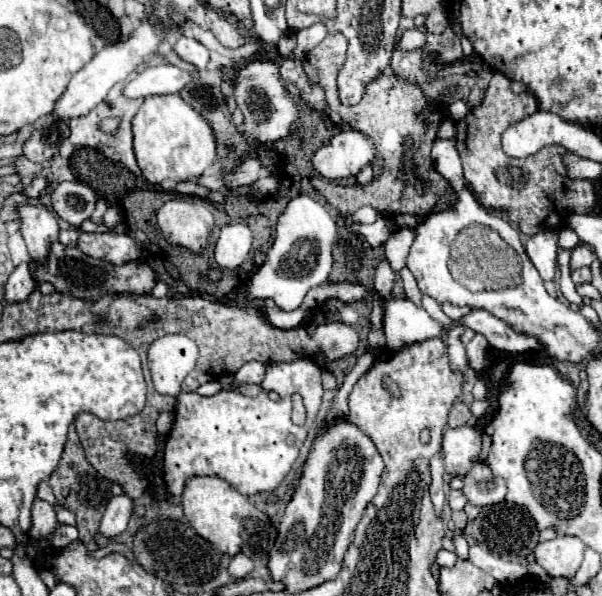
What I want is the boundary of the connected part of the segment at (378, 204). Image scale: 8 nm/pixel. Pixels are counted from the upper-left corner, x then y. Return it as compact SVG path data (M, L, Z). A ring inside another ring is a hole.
M337 32L333 36L327 36L323 42L319 42L307 54L307 60L319 72L319 84L325 92L325 100L329 104L331 114L337 120L341 120L341 124L347 124L353 130L373 140L377 152L383 156L383 172L375 176L367 186L353 184L341 188L329 180L323 180L321 176L311 178L311 186L321 196L325 196L335 210L343 214L355 212L361 206L373 206L379 214L391 220L393 228L415 230L419 224L425 222L425 218L431 214L431 208L437 204L437 200L445 194L447 188L445 178L439 172L435 172L431 162L431 146L435 142L439 124L443 122L443 114L429 110L429 102L417 84L405 82L395 74L381 74L369 84L369 88L365 90L357 106L343 106L337 96L335 78L345 62L345 52L347 52L347 40L341 32ZM421 148L429 148L429 158L425 152L425 164L421 158ZM405 152L409 152L409 156L405 156Z

